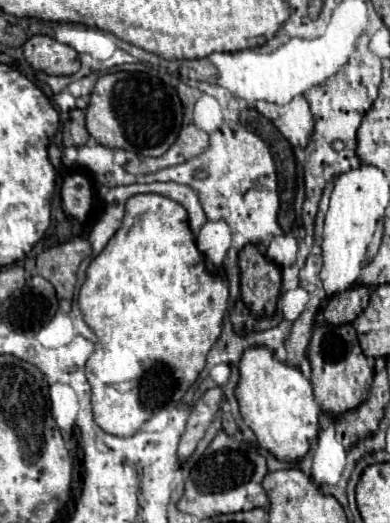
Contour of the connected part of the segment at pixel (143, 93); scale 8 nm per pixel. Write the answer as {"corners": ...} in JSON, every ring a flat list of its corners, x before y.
{"corners":[[108,73,102,75,90,95,86,109,86,129,104,147,118,147,144,157,160,157,176,141,182,127,182,105,176,91,158,77,146,73]]}

